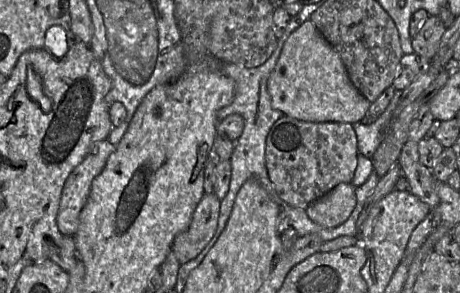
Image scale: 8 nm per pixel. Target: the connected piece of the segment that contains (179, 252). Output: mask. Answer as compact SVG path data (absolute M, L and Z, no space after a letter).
M204 193L188 229L177 234L172 251L179 264L196 258L212 240L218 225L221 200L214 193Z

